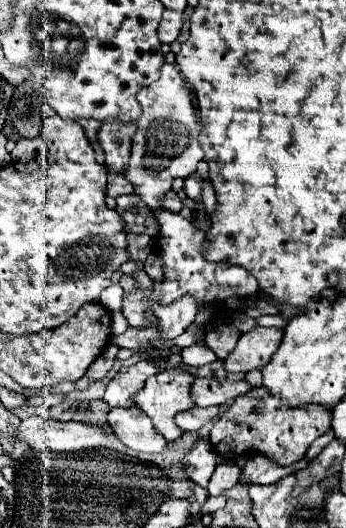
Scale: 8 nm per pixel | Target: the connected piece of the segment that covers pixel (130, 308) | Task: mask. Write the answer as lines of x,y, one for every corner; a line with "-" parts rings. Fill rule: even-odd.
142,291
134,293
134,295
128,295
124,297
124,305
122,305
122,315
128,319
130,327
144,327
146,325
146,319
144,319
144,313
150,309
148,301
144,301
142,297

